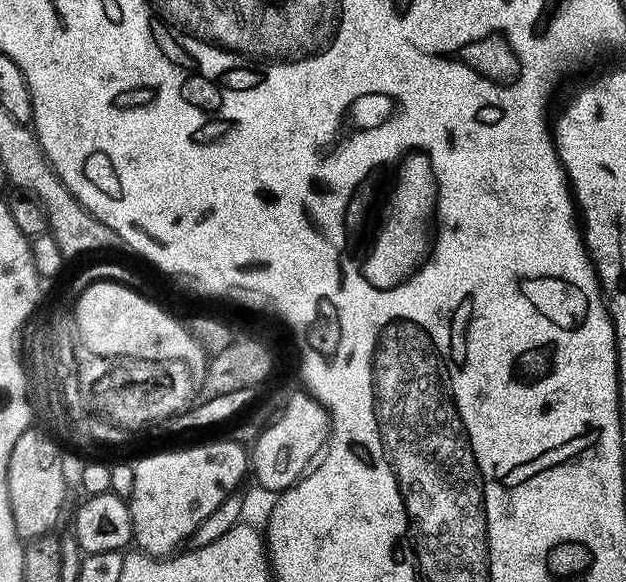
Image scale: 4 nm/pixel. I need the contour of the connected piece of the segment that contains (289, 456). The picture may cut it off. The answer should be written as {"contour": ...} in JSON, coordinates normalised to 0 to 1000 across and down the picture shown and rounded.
{"contour":[[[471,670],[444,723],[407,754],[399,775],[399,802],[411,830],[433,851],[457,844],[494,808],[497,797],[516,780],[527,751],[527,711],[500,679]]]}

